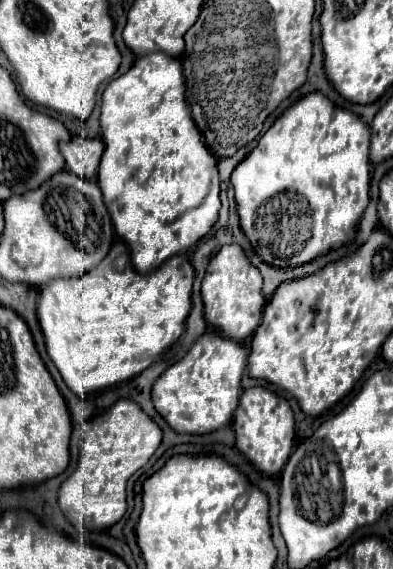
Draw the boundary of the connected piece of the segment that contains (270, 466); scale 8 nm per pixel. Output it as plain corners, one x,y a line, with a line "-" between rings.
264,387
246,389
240,397
240,405
236,409
232,427
236,433
238,451
258,471
262,471
268,477
276,477
286,465
294,447
294,415
292,415
290,403
284,397
270,393

